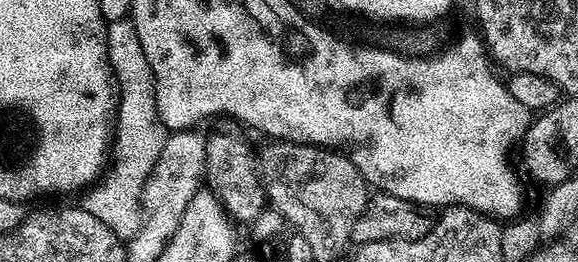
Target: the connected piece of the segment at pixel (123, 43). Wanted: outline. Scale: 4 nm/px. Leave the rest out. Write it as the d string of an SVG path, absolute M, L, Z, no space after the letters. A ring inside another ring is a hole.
M123 19L107 24L106 50L108 68L114 73L116 82L118 106L118 120L112 139L112 160L108 165L110 175L101 180L95 193L80 201L80 207L96 215L101 223L110 227L121 239L129 239L138 230L143 216L142 188L148 175L152 175L152 167L156 167L156 159L160 159L160 151L164 151L168 130L158 114L152 67L148 67L148 59L144 56L144 47L140 47L140 35L136 35L133 21Z

